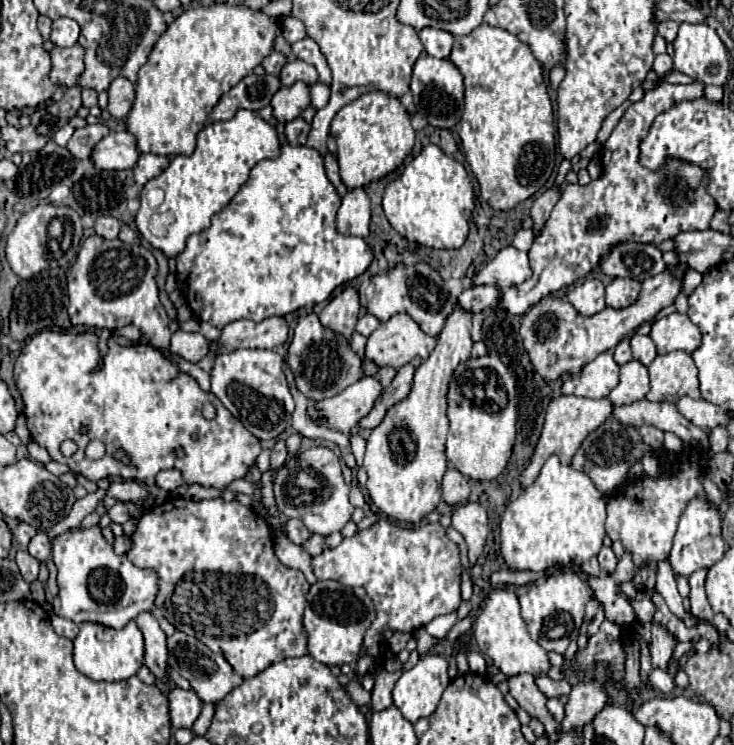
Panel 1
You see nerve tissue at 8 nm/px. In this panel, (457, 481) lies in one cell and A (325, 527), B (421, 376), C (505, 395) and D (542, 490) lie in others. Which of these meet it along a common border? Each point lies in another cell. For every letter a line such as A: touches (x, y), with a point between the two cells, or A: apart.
A: apart
B: touches (441, 482)
C: touches (460, 472)
D: apart

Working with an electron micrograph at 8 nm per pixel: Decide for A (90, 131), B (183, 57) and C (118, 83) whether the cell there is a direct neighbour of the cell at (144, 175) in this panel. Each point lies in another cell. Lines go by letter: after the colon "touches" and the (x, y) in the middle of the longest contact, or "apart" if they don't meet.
A: apart
B: touches (156, 154)
C: apart

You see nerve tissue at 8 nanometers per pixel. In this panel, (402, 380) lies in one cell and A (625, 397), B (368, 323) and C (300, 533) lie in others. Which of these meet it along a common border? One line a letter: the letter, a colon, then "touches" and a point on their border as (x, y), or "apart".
A: apart
B: apart
C: apart

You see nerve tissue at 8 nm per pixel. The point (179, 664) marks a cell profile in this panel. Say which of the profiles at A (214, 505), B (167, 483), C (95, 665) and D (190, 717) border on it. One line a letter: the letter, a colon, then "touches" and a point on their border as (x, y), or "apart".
A: touches (211, 650)
B: apart
C: apart
D: touches (197, 696)

